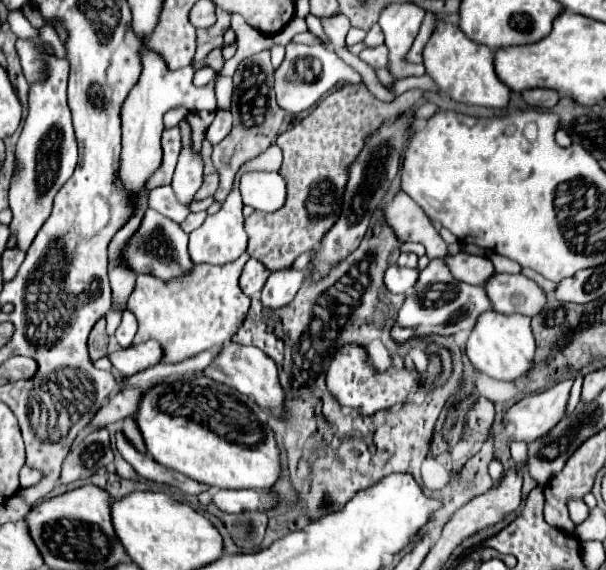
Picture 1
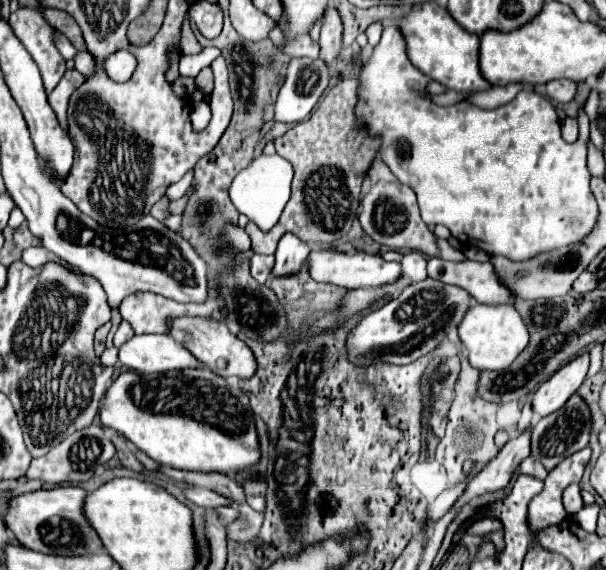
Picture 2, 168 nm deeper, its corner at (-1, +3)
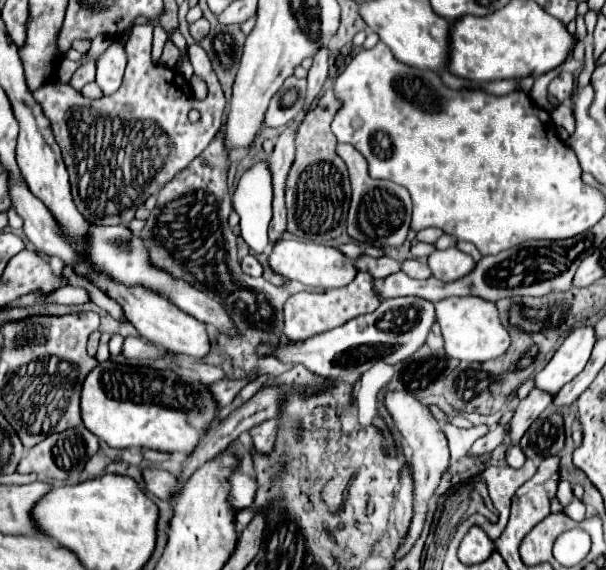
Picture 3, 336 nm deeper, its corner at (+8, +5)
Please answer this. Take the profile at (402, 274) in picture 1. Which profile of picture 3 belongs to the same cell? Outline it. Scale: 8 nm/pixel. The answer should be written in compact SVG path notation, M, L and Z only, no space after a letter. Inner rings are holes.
M281 238L271 246L269 254L269 266L273 272L281 274L287 280L297 280L309 288L341 288L347 286L353 280L353 274L357 270L353 268L353 262L347 260L337 248L333 246L321 246L315 242L303 242L295 238Z

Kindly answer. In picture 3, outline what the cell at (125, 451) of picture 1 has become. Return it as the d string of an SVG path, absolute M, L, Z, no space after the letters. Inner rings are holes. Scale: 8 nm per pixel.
M235 474L231 478L231 494L229 494L229 502L233 504L233 508L237 510L243 510L243 508L249 508L253 504L253 498L255 498L255 492L257 492L257 478L249 476L249 474Z

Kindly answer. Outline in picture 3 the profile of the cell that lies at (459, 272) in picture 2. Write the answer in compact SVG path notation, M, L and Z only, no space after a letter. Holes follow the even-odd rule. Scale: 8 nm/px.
M447 248L441 252L429 254L429 268L433 270L433 276L443 282L453 282L455 278L461 278L473 270L475 262L469 254L463 254L457 248Z

